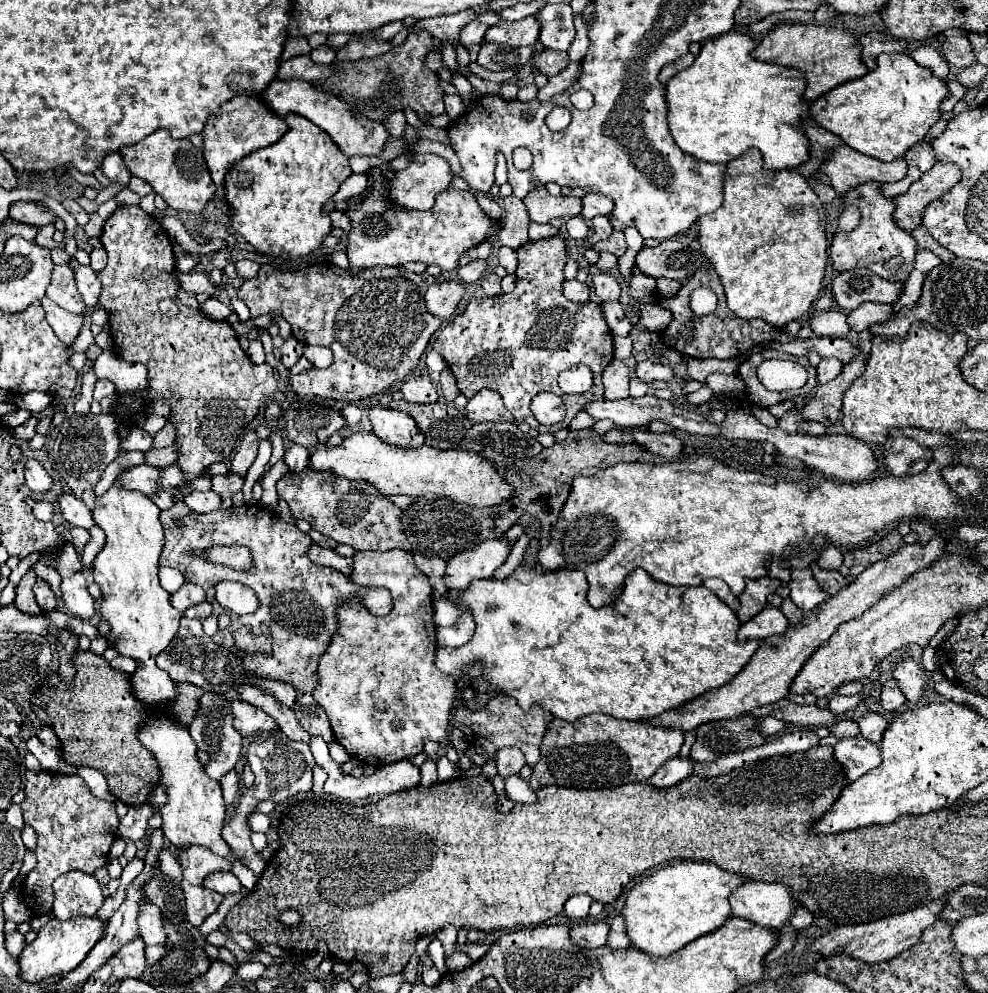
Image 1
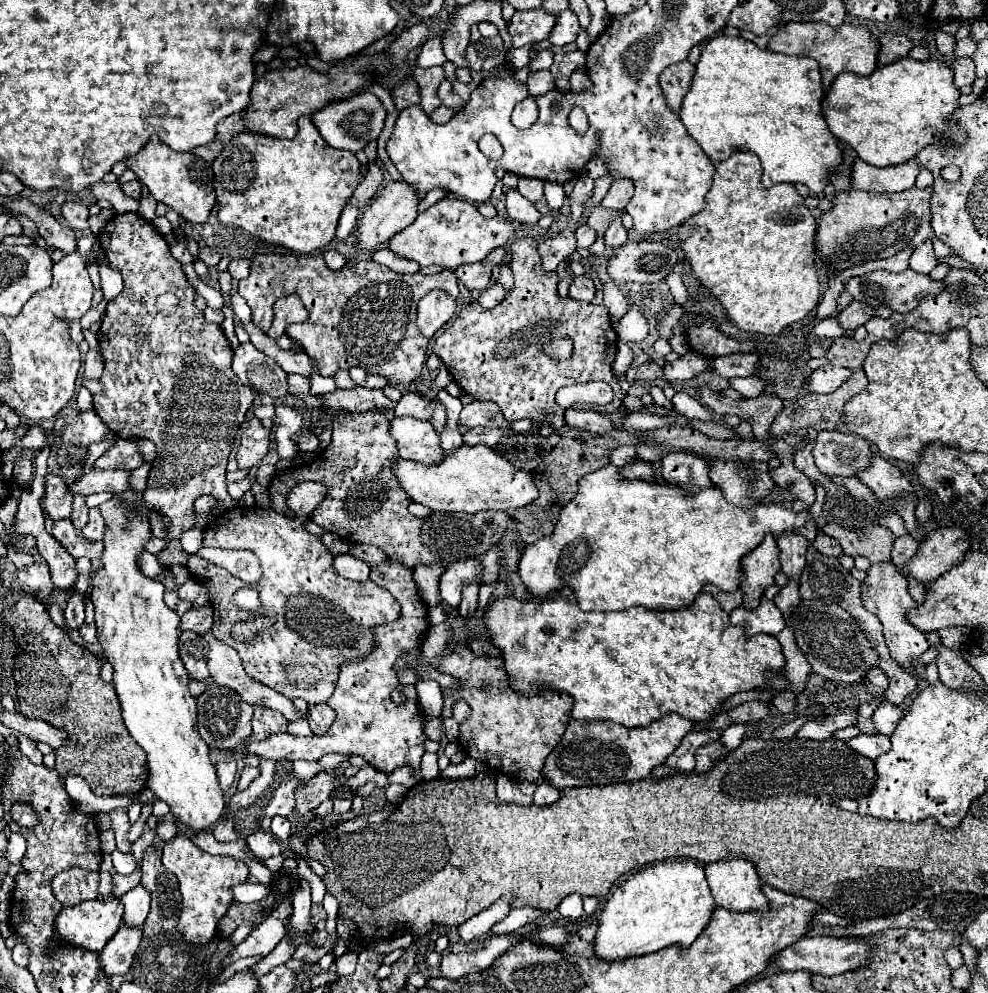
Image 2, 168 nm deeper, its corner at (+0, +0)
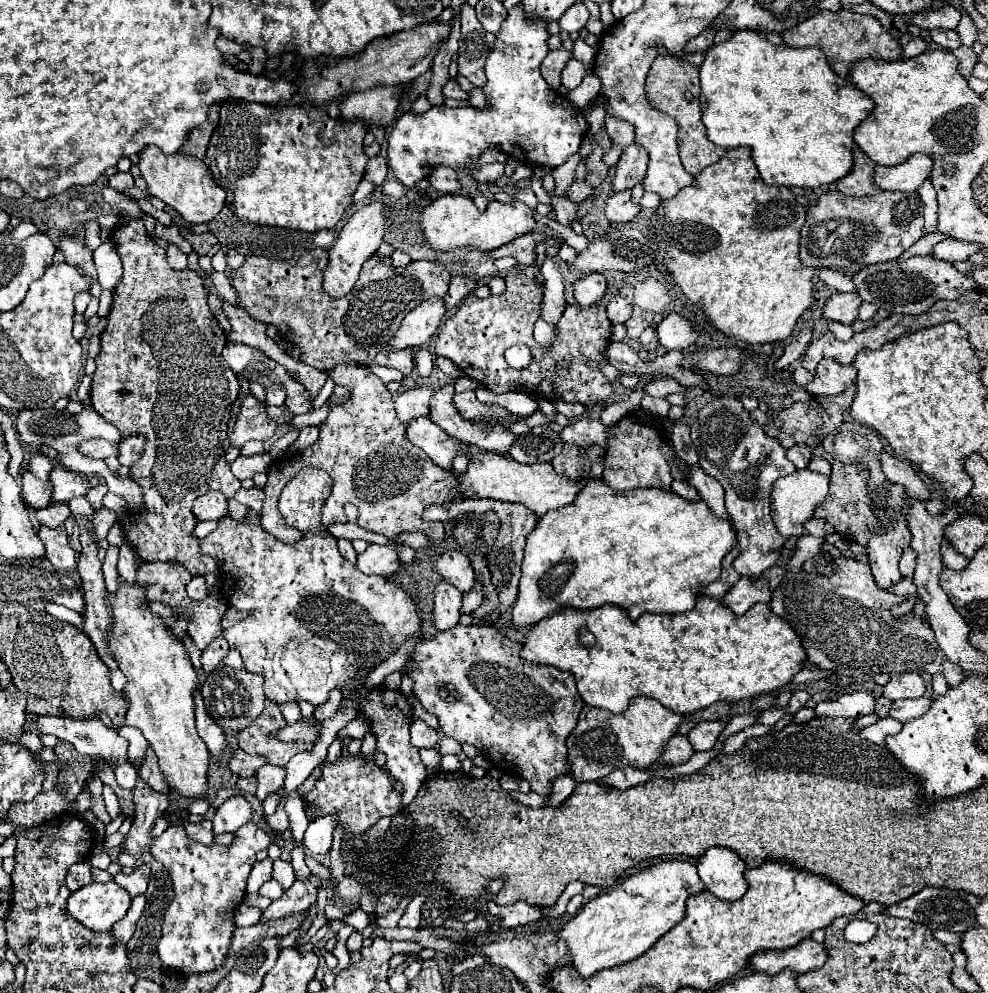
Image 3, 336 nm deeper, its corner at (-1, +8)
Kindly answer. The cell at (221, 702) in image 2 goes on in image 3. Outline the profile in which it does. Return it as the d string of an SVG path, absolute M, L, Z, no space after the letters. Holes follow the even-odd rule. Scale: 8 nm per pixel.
M220 665L200 685L200 693L208 715L214 719L214 723L218 723L224 729L226 735L236 735L238 731L242 731L244 727L252 725L258 719L266 699L262 683L264 679L260 675L252 675L246 669L230 669L226 665Z

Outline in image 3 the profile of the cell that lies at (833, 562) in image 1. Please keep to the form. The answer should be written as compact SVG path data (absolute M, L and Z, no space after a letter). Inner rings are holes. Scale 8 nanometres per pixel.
M810 519L810 521L804 523L804 529L806 529L806 533L816 535L816 537L822 537L822 539L824 539L826 535L834 533L832 525L830 525L828 521L824 521L824 519Z

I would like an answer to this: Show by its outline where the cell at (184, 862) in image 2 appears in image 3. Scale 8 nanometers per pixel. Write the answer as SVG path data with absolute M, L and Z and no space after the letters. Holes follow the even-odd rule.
M248 823L236 831L236 841L232 845L200 845L192 841L186 831L180 825L170 825L158 839L152 843L152 855L164 863L164 867L170 871L172 883L174 883L174 899L168 905L164 919L162 919L162 939L158 941L158 955L160 961L172 972L183 975L194 973L206 973L222 965L222 959L228 953L234 925L234 911L242 903L246 895L246 883L250 869L256 861L256 853L260 849L268 849L272 843L272 837L258 825Z

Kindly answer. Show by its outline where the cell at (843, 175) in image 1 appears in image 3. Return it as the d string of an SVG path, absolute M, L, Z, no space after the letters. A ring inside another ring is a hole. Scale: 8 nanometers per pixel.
M912 155L896 167L876 165L874 183L888 191L916 191L926 177L930 177L932 159L928 155Z

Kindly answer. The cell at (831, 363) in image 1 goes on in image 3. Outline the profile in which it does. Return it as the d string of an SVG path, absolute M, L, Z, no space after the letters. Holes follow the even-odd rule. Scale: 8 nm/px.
M822 359L816 367L814 379L804 385L804 389L812 395L838 395L850 383L856 381L856 367L842 365L834 359Z

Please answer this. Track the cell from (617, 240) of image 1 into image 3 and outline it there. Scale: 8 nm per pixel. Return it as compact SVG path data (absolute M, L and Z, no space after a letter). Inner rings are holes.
M630 191L614 193L612 197L606 199L606 209L604 209L604 213L606 213L608 221L626 223L626 221L634 219L638 211L640 211L640 207L630 203Z

